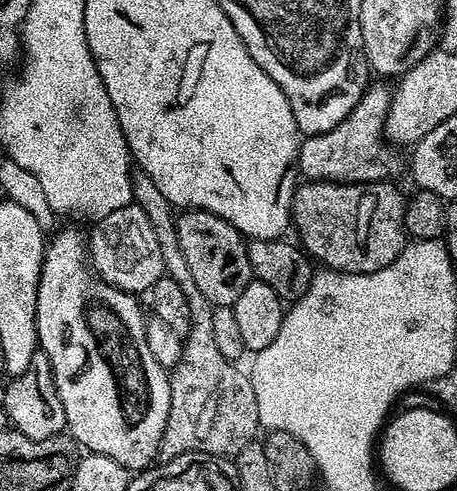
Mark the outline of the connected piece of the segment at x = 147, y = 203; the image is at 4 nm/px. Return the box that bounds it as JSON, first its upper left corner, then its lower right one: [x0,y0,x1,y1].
[132,174,262,462]

